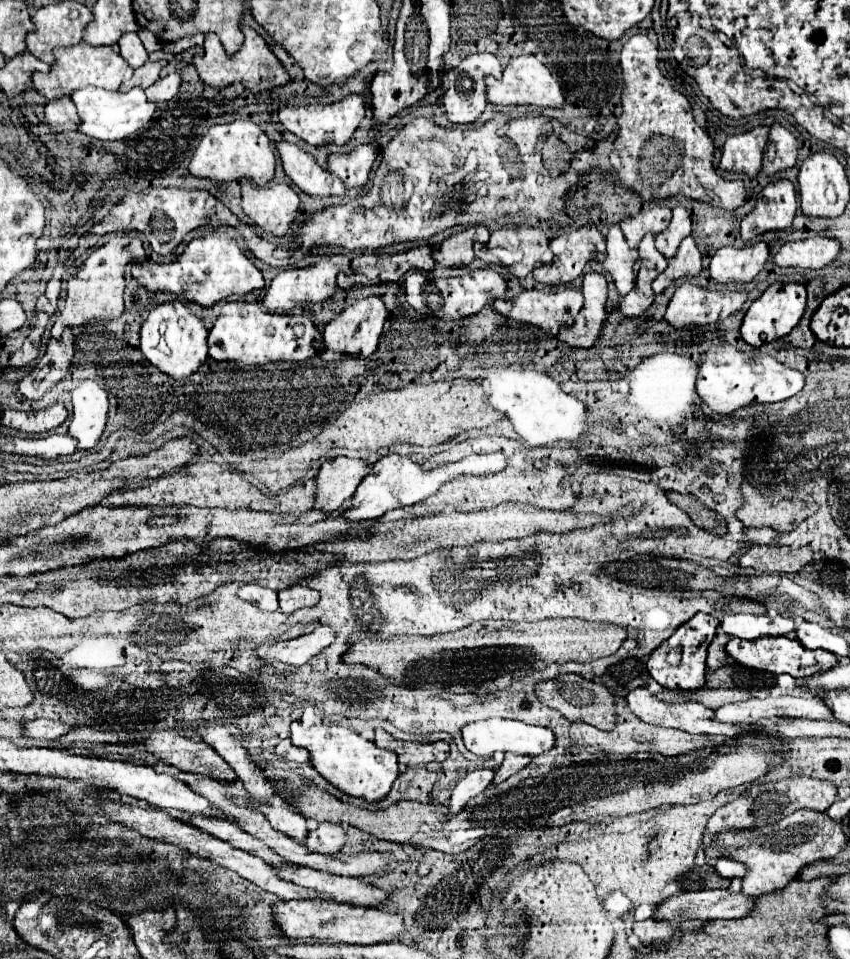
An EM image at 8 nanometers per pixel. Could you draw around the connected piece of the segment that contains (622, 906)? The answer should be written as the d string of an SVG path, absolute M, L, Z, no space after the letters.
M613 891L605 897L603 907L605 907L605 911L611 911L613 915L623 915L633 909L633 903L621 891Z

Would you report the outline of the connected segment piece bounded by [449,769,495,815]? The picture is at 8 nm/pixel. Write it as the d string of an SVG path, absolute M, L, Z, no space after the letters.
M481 769L481 771L473 771L473 773L467 773L459 783L457 787L453 789L453 795L449 799L449 815L455 815L459 813L469 799L477 797L479 793L483 793L491 781L493 781L493 771L491 769Z

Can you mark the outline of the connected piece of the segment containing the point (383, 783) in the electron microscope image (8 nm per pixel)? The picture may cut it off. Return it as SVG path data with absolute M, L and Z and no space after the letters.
M293 723L291 741L293 745L309 751L311 765L321 777L327 777L333 787L351 797L361 797L367 803L379 803L381 799L385 799L391 791L393 781L399 777L399 763L393 751L379 749L375 743L363 739L347 727L315 725L311 729L305 729L301 723Z

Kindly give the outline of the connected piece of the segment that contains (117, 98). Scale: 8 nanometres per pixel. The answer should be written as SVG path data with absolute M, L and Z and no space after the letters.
M85 87L73 93L73 103L77 105L79 117L81 117L81 133L103 139L103 141L119 141L125 139L127 135L135 133L141 129L155 113L155 103L147 101L145 93L141 87L131 89L129 93L119 93L119 91L105 91L99 87Z

